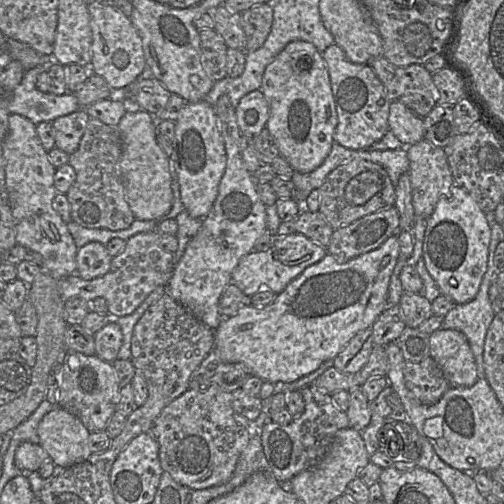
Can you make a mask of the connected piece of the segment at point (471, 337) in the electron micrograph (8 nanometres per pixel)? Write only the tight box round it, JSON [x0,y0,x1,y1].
[441,254,498,378]

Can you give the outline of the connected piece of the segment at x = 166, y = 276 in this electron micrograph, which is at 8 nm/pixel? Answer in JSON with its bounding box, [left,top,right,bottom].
[60,226,174,317]

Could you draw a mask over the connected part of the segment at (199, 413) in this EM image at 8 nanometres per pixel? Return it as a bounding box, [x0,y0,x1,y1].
[149,385,251,489]

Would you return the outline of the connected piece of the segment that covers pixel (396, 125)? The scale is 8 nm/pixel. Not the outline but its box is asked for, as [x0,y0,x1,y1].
[388,101,424,146]

